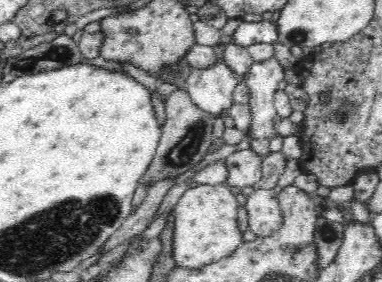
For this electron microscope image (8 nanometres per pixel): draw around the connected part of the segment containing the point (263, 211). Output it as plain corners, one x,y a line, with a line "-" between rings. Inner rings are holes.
256,188
254,192
246,196
244,210
248,216
247,236
264,238
274,234
282,222
279,212
277,193
270,190

